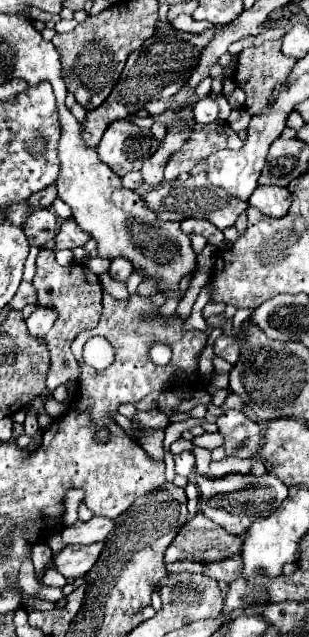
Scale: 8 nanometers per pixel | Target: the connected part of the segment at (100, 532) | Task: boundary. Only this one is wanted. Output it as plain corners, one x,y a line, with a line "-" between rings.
94,516
88,522
76,522
72,526
64,526
60,530
62,542
64,544
92,544
92,542
100,542
106,540
108,532
114,528
114,520
112,518
104,518
104,516

